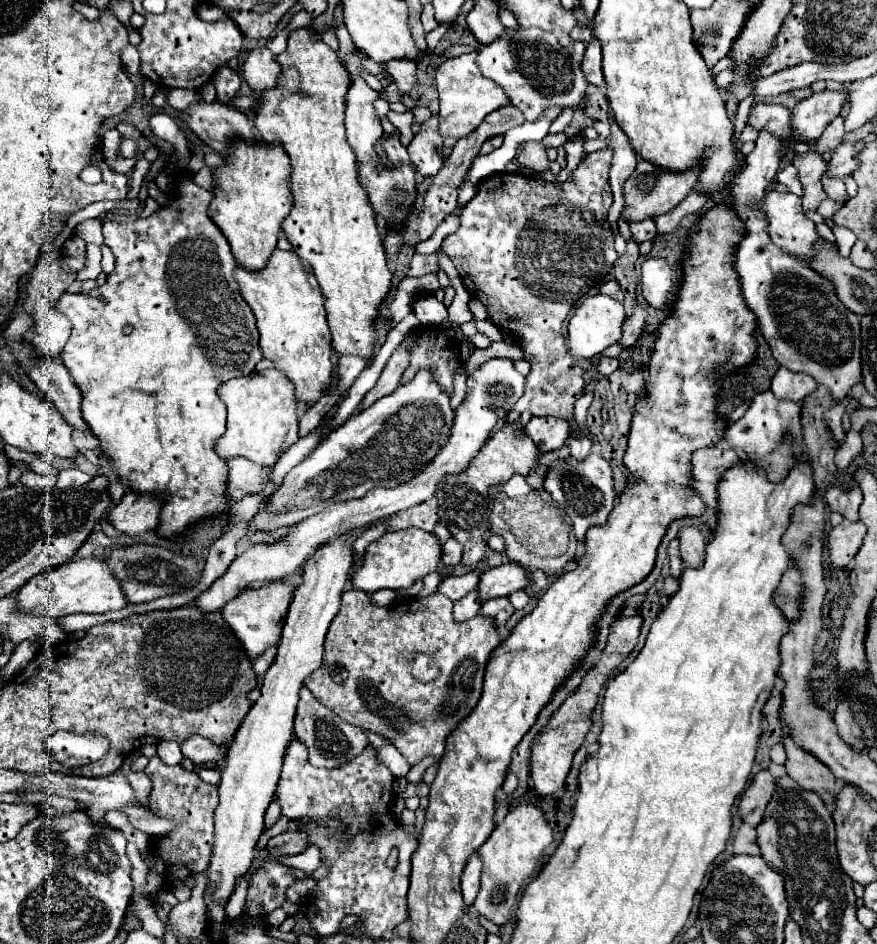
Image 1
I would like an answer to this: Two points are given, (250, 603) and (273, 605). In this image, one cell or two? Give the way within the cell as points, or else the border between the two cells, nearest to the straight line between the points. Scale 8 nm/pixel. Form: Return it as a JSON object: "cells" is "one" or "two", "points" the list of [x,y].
{"cells":"one","points":[[267,603]]}

